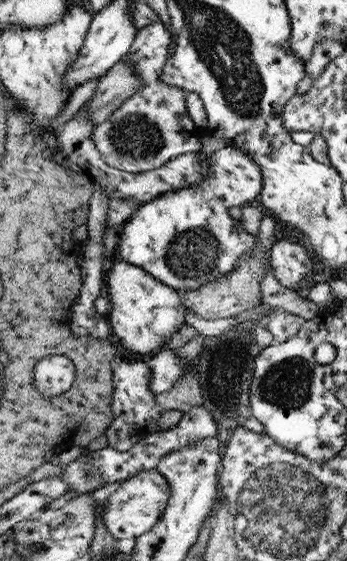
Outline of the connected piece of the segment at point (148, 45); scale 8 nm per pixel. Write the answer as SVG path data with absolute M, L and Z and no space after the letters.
M157 16L157 21L138 28L134 44L130 48L130 52L123 58L132 62L135 68L136 76L143 79L143 86L140 87L136 94L133 94L126 103L118 110L115 110L104 122L95 125L92 140L94 140L97 151L106 161L108 166L131 173L144 173L154 169L160 169L168 162L180 157L183 154L200 151L200 137L203 132L192 122L190 118L186 97L188 91L168 86L164 82L160 82L160 75L164 65L169 59L169 48L172 40L171 34L164 28L164 23Z

